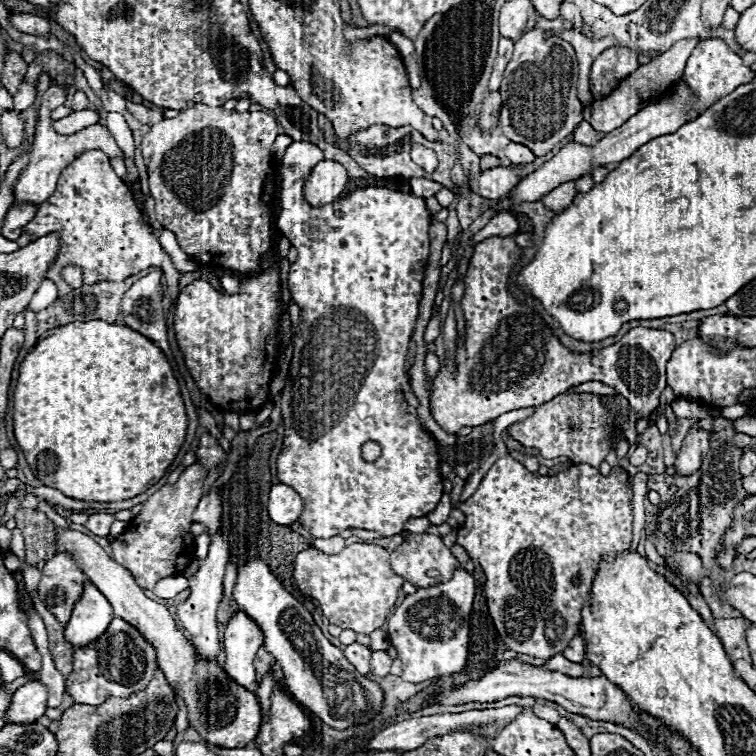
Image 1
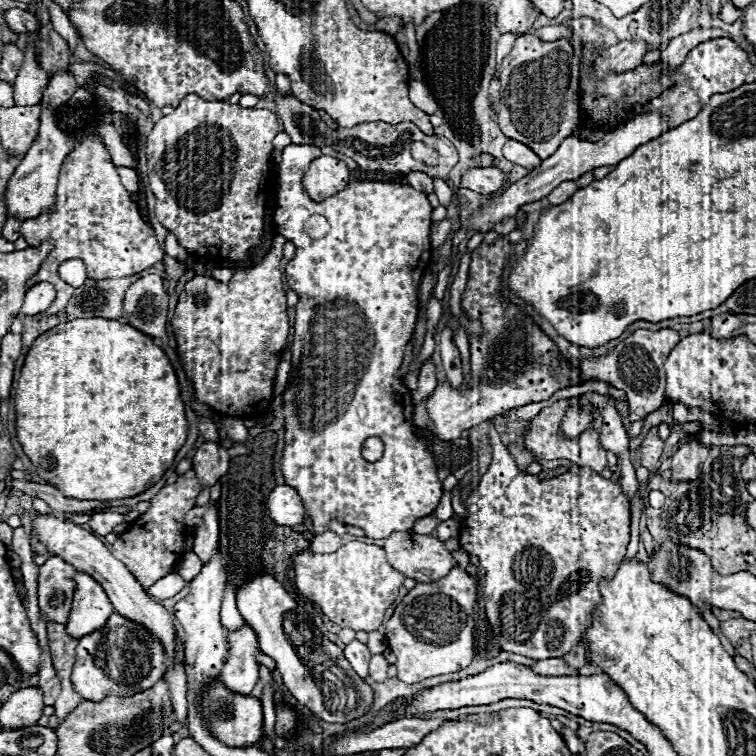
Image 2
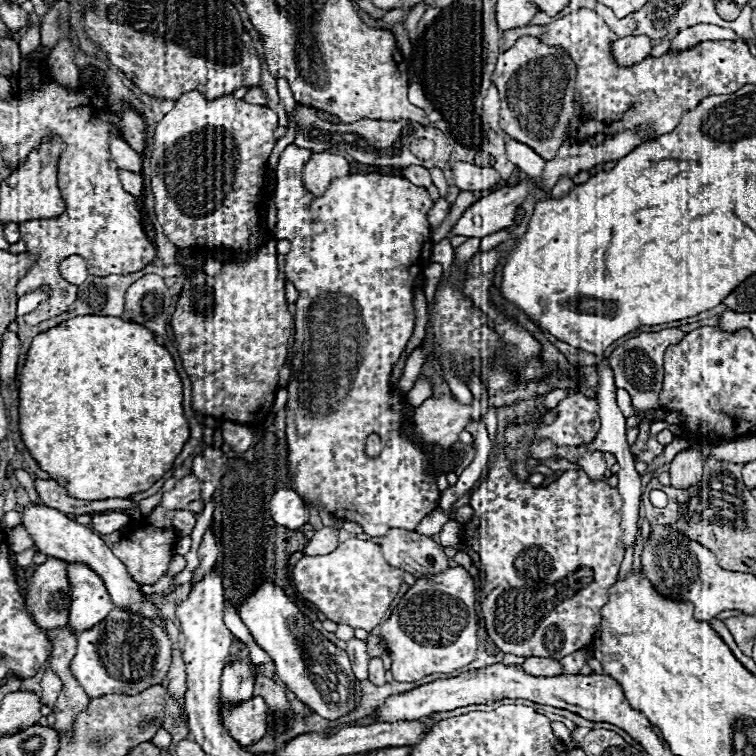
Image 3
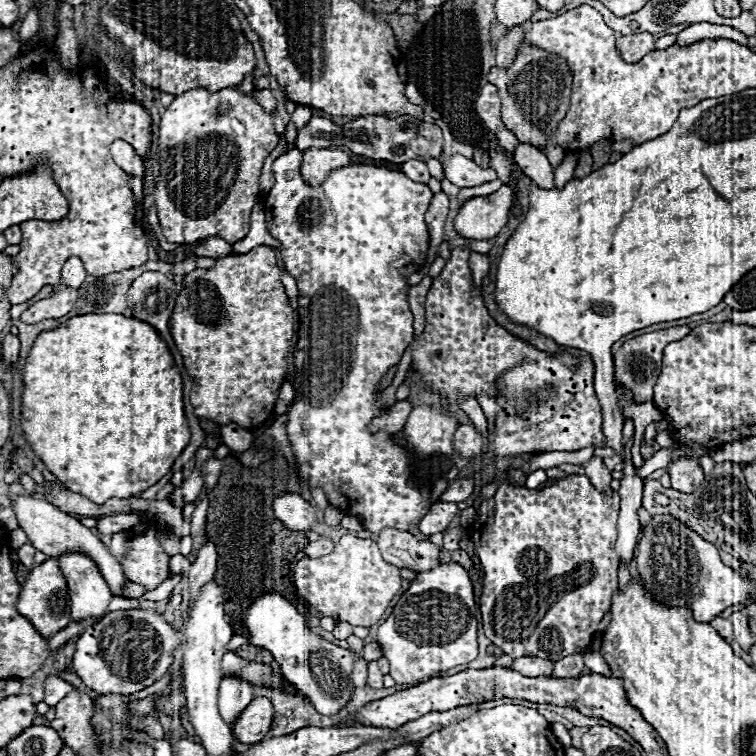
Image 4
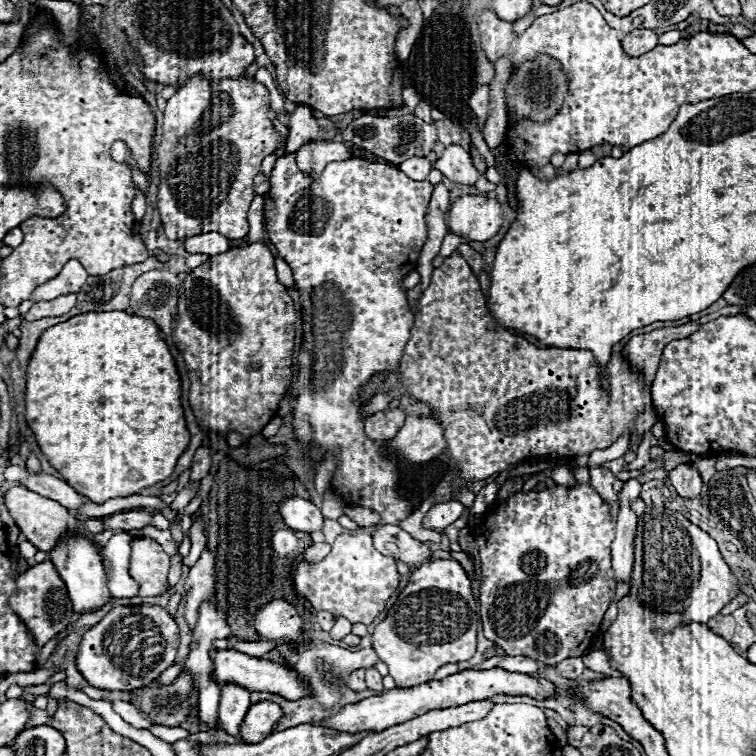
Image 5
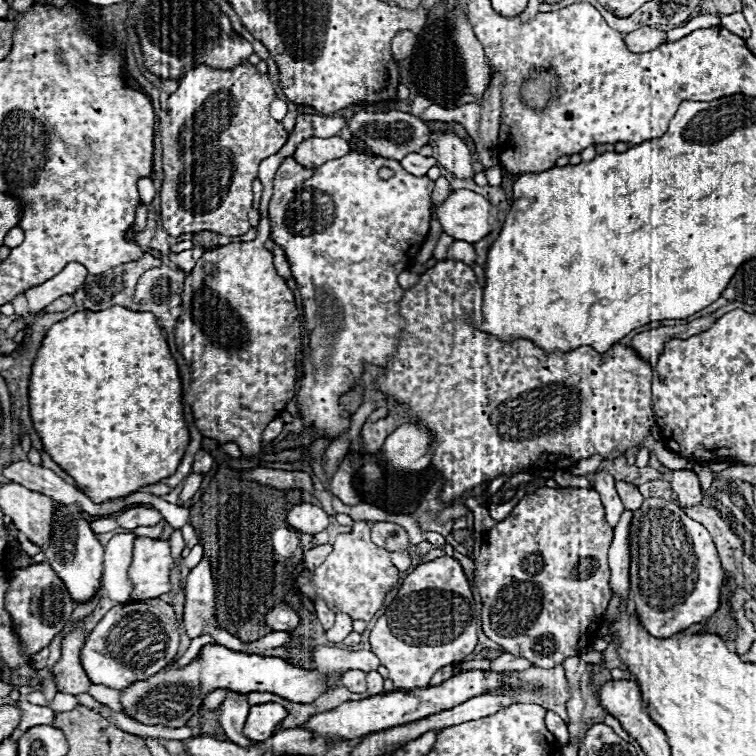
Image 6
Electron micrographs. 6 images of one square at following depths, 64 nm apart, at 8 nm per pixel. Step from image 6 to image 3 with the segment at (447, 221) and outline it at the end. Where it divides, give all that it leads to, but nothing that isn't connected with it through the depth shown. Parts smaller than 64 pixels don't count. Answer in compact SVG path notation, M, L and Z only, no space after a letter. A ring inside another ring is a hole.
M534 180L520 182L516 186L502 186L500 190L490 192L480 198L472 206L464 210L451 234L468 236L468 238L484 238L498 230L512 226L514 212L522 204L522 200L532 192L532 188L540 188Z

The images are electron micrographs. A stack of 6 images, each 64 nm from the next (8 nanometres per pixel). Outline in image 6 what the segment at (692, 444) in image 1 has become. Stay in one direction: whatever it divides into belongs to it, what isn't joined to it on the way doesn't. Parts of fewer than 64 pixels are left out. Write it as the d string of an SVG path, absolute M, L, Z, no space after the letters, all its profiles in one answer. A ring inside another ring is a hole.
M674 470L670 484L672 484L672 490L676 492L680 506L692 508L692 506L698 506L702 502L702 490L700 490L700 482L698 482L696 472Z

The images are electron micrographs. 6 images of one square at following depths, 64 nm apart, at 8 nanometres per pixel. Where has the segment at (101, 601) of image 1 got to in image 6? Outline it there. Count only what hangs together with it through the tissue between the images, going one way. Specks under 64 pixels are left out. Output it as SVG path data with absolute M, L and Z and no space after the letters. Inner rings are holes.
M64 506L54 512L54 522L52 522L52 536L48 546L42 548L46 554L46 562L56 570L56 574L62 578L66 584L70 596L82 604L90 600L100 584L102 578L102 562L104 562L104 548L98 542L96 534L90 528L90 522L82 518L82 510L78 506Z

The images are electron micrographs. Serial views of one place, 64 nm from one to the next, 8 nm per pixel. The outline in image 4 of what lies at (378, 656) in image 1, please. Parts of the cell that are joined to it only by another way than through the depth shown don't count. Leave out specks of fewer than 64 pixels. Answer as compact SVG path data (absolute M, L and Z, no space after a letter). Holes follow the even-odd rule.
M378 662L368 664L368 680L366 680L366 684L370 688L382 688L382 672L378 668Z

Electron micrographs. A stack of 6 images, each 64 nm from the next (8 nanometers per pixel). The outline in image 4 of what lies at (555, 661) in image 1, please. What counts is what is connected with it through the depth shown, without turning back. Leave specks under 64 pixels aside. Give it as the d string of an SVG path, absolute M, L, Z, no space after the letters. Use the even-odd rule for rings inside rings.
M522 656L522 658L514 658L514 662L508 668L524 676L552 676L554 662L536 656Z

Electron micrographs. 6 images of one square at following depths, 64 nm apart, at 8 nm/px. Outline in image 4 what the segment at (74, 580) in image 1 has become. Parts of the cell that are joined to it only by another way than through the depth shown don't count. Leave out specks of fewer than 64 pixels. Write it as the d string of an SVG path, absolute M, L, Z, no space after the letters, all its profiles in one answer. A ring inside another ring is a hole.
M54 558L38 564L32 568L32 572L26 576L22 588L20 588L20 596L16 602L16 610L28 618L32 622L32 626L36 628L36 632L42 638L50 638L52 634L60 632L62 628L66 628L72 622L70 616L70 598L68 598L68 588L66 588L66 580L58 568L58 562Z

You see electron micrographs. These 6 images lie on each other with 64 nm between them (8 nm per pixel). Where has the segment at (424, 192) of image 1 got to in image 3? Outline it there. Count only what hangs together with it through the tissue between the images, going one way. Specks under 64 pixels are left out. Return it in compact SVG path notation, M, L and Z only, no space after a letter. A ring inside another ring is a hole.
M406 166L402 174L404 174L412 184L416 184L416 186L424 186L424 188L428 188L428 186L432 184L432 180L430 180L430 172L428 172L424 166Z

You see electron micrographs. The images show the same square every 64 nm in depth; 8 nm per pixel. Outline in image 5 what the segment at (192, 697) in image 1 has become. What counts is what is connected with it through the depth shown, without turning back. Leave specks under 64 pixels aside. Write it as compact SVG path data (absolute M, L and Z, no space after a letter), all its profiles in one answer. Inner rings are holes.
M14 486L10 488L6 494L4 494L4 506L8 508L10 516L16 520L20 532L42 552L50 552L56 542L60 540L62 532L70 530L70 532L80 532L82 526L80 522L68 512L68 508L64 508L62 504L50 500L50 498L44 498L24 486ZM256 702L250 706L242 726L240 736L244 742L262 742L268 734L274 732L276 722L284 716L282 708L274 702Z

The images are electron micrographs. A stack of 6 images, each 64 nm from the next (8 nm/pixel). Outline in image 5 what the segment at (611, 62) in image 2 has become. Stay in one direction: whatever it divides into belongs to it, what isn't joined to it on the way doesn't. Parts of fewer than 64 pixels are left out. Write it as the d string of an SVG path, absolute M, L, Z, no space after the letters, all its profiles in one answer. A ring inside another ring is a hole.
M634 30L622 38L622 48L628 56L642 56L654 50L658 44L658 34L654 30Z

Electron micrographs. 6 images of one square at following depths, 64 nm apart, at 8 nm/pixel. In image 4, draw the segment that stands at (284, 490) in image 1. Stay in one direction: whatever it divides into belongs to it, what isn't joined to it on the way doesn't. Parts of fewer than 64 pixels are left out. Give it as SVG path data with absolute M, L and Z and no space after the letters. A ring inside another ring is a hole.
M282 494L274 500L276 518L290 530L308 532L318 526L316 508L298 494Z

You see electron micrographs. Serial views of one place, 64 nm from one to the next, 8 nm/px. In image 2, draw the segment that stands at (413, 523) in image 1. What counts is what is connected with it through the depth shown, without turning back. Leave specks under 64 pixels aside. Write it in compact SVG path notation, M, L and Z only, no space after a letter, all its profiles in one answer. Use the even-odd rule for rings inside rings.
M426 516L426 518L420 518L412 530L416 534L432 534L438 528L438 524L440 524L440 520L436 516Z

